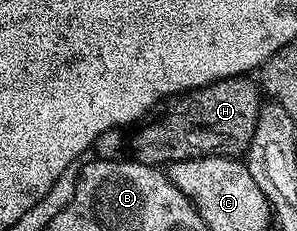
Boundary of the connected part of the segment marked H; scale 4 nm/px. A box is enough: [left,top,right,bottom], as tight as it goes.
[94,77,261,168]

